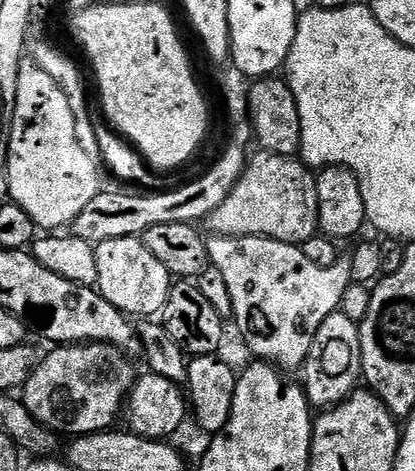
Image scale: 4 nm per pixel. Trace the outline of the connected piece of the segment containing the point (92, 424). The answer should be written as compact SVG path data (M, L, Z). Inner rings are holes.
M106 343L57 345L50 351L53 352L38 362L25 382L23 402L29 412L43 425L65 437L110 430L133 390L134 360L118 347Z

